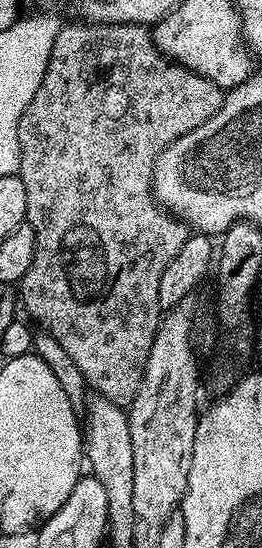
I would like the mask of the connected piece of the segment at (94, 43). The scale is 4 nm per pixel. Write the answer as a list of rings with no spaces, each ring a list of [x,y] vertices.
[[[77,22],[59,27],[56,42],[52,42],[52,54],[48,58],[48,66],[36,94],[32,94],[32,102],[24,110],[18,123],[18,141],[20,142],[20,166],[17,175],[24,182],[24,190],[28,194],[25,223],[32,226],[36,234],[36,254],[32,258],[32,266],[28,266],[28,274],[20,282],[20,304],[31,316],[41,331],[52,334],[64,351],[76,362],[80,374],[84,374],[87,385],[97,395],[108,398],[116,406],[129,409],[130,403],[136,398],[138,387],[142,384],[142,375],[148,362],[148,354],[152,350],[152,342],[156,338],[158,322],[164,315],[160,306],[160,277],[172,258],[176,258],[180,246],[192,235],[191,229],[163,210],[154,198],[154,167],[156,158],[176,138],[188,134],[188,130],[196,130],[196,126],[204,126],[216,110],[220,110],[223,89],[218,88],[209,80],[182,64],[176,64],[165,56],[154,44],[151,29],[144,24],[91,24]]]

